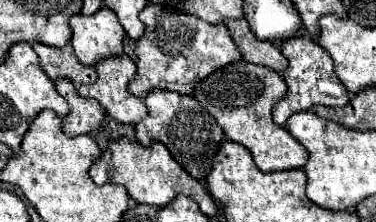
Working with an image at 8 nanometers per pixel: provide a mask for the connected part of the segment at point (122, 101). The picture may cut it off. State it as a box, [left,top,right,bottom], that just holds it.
[76,55,146,123]

